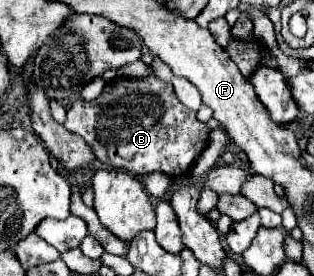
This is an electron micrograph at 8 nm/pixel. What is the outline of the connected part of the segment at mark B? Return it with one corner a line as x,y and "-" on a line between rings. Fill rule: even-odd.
156,76
146,78
114,78
104,86
104,92
96,100
76,100
66,112
64,128
76,136
82,136
100,162
108,162
110,168
128,170
134,174
164,172
168,176
182,176
190,170
194,160
208,144
208,126
198,122
196,112
186,108
174,94
172,84
158,80

